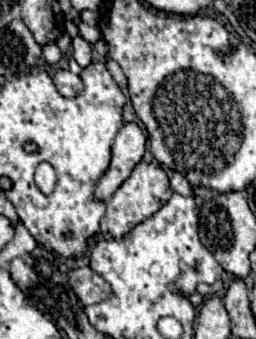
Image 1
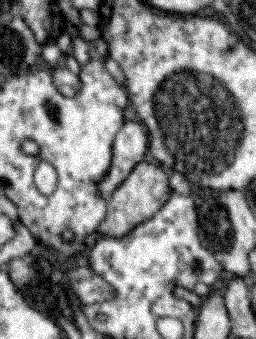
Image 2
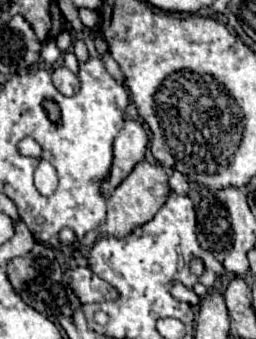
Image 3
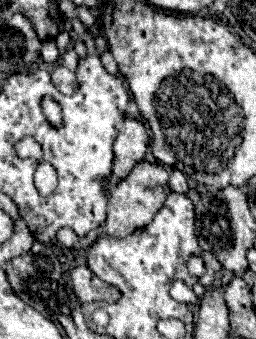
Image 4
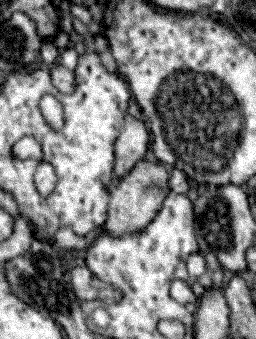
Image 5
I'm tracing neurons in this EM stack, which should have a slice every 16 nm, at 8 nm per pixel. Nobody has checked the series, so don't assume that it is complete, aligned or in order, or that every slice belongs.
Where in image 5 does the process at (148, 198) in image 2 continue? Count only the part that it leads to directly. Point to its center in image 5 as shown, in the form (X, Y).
(139, 196)

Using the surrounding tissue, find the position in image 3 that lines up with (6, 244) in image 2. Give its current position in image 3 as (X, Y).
(6, 244)

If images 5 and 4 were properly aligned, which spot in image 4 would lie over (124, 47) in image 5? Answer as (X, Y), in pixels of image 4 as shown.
(124, 47)

